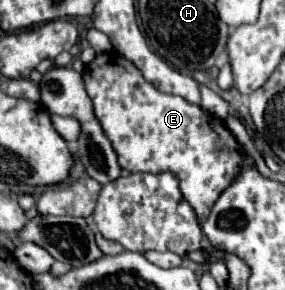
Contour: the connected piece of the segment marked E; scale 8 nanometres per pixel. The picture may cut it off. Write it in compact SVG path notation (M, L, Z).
M105 52L95 56L95 60L89 62L83 70L83 82L87 94L93 100L95 116L119 156L119 166L129 172L153 172L153 174L173 172L179 178L179 188L183 192L183 198L195 210L199 224L207 220L213 204L217 202L221 192L229 188L231 182L239 176L243 164L255 166L255 160L245 152L245 148L237 142L237 138L219 118L203 110L201 106L187 102L181 96L159 92L157 88L153 88L153 84L149 84L141 76L141 72L133 62L129 62L117 52Z

